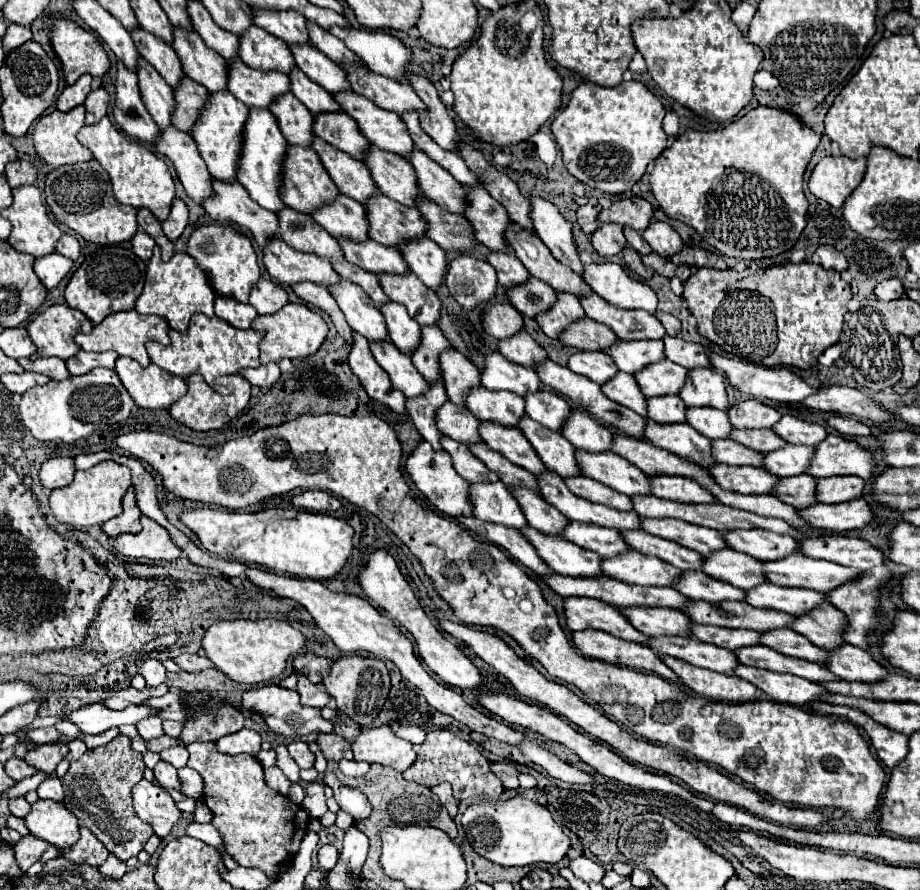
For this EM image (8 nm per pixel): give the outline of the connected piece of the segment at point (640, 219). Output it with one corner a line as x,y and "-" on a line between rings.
633,195
627,199
617,199
609,209
603,209
599,213
601,223
619,223
619,225
631,225
635,231
647,229
649,221
653,217
651,203

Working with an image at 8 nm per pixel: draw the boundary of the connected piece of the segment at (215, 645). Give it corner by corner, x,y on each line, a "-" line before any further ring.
235,619
235,621
215,621
203,637
203,649
207,657
223,671
229,679
239,683
257,685
279,677
291,655
297,655
305,645
303,633
293,629
287,621
279,619

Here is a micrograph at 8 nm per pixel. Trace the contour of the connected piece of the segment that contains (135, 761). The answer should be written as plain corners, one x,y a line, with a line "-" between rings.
117,735
111,743
89,749
83,757
71,761
69,771
63,777
67,793
63,801
65,807
79,819
81,827
91,829
95,837
123,861
137,855
153,835
151,825
137,817
131,799
131,789
143,779
143,769
143,755
131,749
131,739
127,735

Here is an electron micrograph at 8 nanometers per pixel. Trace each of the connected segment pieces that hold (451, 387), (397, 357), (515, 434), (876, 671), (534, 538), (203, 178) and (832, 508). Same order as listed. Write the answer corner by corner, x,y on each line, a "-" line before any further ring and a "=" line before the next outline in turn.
457,349
445,351
441,363
443,363
443,381
449,401
455,405
465,405
465,399
471,393
471,389
481,385
479,367
475,367
=
391,341
375,343
375,345
371,345
371,351
373,351
377,363
391,377
393,387
399,389
399,391
403,391
405,397
415,399
415,397
421,397
423,393
429,391
429,383
415,369
411,357
405,355
405,353
401,353
399,349
395,349
395,345
=
481,421
481,437
483,441
503,457
507,457
511,463
521,465
523,469
531,471
533,475
541,475
547,471
543,461
535,457
535,451
531,449
531,443
527,443
527,437
519,429
501,427
489,421
=
843,645
839,651
829,653
825,667
829,667
831,673
835,673
839,679
859,683
877,683
891,673
887,667
877,663
867,651
853,645
=
531,527
521,529
527,539
535,545
539,557
555,571
567,577
587,577
597,579
603,575
601,557
587,549
579,549
579,545
559,537
547,537
=
173,127
173,129
167,129
167,133
161,131
155,147
161,155
165,155
175,165
179,181
183,183
187,195
195,203
201,205
209,197
215,197
211,173
209,173
203,157
199,155
199,149
191,135
179,133
=
853,499
839,505
813,505
811,509
801,511
811,525
819,525
819,529
831,529
831,531
851,531
851,529
863,529
869,523
877,519
875,511
865,499

